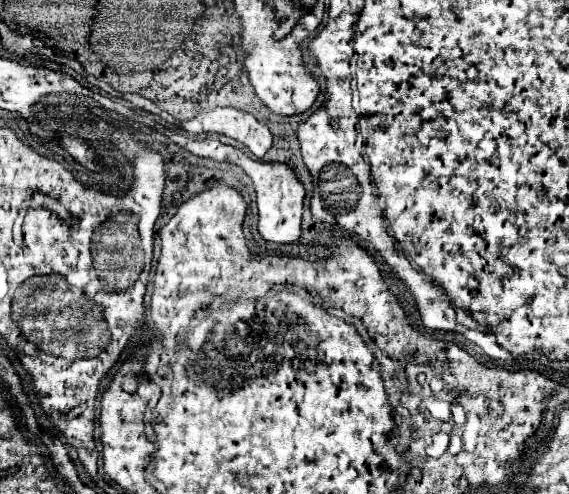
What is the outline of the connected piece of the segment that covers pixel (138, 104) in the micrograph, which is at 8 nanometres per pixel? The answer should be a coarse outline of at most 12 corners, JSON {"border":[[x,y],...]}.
{"border":[[128,94],[126,100],[136,110],[146,110],[152,114],[158,114],[158,108],[138,96],[138,94]]}

